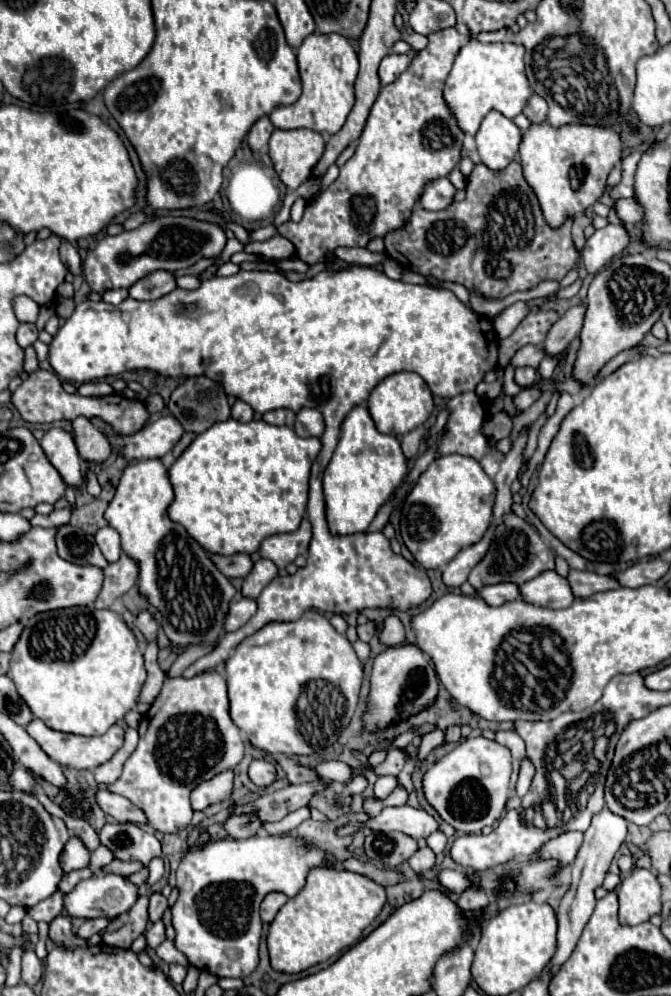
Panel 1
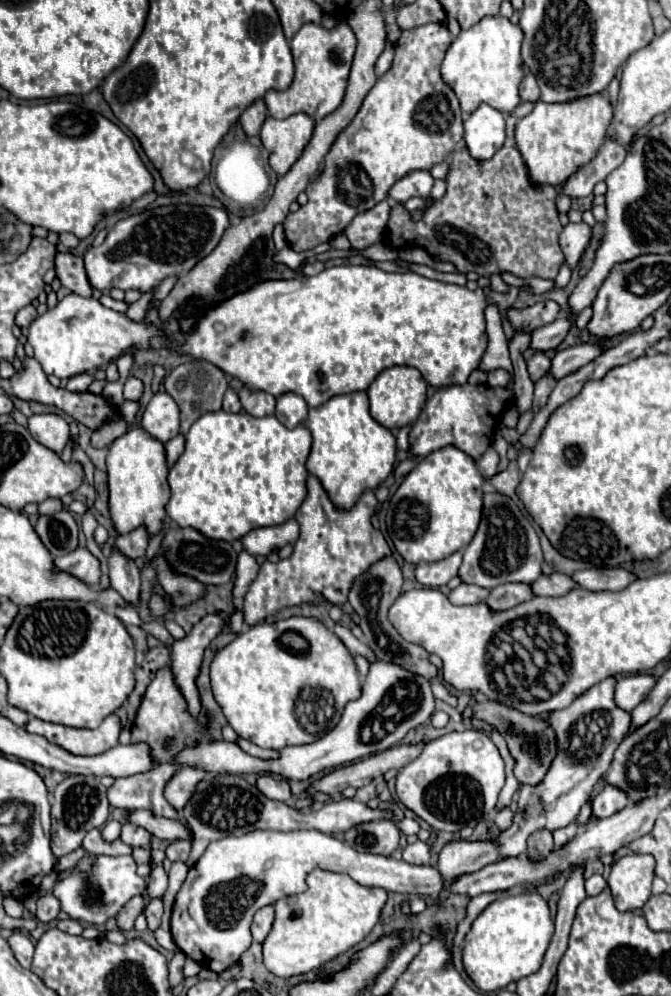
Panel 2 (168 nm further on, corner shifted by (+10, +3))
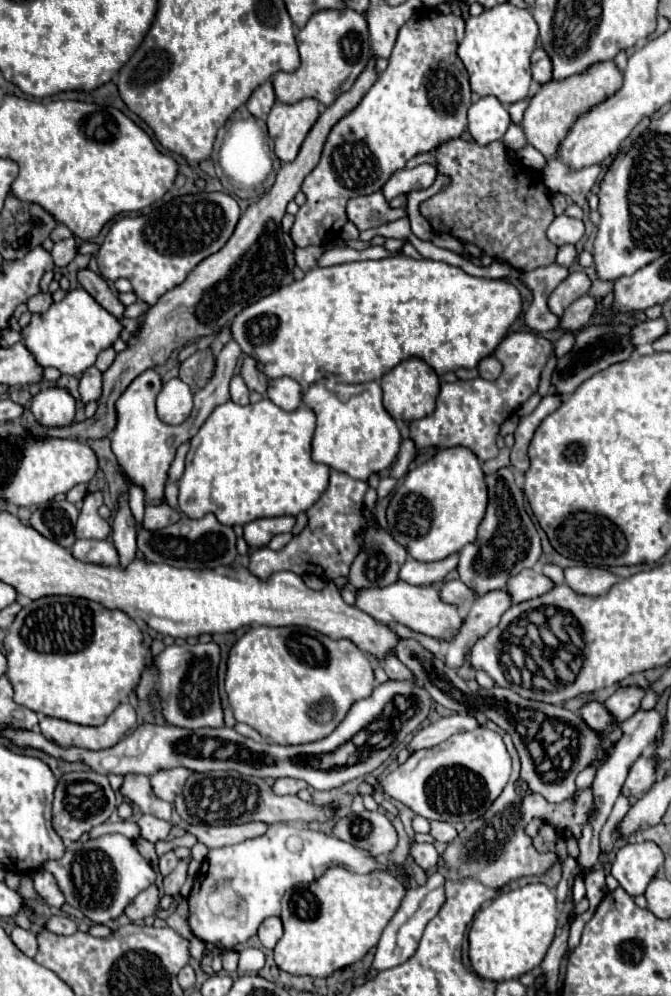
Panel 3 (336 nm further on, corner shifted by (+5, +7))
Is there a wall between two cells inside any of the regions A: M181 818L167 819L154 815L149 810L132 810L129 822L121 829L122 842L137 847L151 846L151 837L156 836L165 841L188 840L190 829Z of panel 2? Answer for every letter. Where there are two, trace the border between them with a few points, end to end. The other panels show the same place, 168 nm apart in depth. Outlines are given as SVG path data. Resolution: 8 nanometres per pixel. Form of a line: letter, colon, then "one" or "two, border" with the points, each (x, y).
A: two, border (129, 822), (143, 826), (153, 835)

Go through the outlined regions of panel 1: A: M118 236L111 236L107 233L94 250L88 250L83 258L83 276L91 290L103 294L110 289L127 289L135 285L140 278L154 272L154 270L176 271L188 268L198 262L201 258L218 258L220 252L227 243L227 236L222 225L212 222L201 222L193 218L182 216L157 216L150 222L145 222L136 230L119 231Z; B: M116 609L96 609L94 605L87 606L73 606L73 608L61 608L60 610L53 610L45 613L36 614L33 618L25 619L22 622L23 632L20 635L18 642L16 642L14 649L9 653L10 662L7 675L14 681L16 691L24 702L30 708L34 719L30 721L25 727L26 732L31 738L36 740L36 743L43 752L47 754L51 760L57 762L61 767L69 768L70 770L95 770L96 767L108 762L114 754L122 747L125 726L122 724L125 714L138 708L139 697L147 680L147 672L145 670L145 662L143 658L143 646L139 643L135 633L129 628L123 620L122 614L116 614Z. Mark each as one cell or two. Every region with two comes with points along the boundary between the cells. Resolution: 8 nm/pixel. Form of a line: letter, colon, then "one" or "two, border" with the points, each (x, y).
A: one
B: two, border (35, 717), (57, 731), (87, 736), (99, 735), (114, 723), (121, 724)

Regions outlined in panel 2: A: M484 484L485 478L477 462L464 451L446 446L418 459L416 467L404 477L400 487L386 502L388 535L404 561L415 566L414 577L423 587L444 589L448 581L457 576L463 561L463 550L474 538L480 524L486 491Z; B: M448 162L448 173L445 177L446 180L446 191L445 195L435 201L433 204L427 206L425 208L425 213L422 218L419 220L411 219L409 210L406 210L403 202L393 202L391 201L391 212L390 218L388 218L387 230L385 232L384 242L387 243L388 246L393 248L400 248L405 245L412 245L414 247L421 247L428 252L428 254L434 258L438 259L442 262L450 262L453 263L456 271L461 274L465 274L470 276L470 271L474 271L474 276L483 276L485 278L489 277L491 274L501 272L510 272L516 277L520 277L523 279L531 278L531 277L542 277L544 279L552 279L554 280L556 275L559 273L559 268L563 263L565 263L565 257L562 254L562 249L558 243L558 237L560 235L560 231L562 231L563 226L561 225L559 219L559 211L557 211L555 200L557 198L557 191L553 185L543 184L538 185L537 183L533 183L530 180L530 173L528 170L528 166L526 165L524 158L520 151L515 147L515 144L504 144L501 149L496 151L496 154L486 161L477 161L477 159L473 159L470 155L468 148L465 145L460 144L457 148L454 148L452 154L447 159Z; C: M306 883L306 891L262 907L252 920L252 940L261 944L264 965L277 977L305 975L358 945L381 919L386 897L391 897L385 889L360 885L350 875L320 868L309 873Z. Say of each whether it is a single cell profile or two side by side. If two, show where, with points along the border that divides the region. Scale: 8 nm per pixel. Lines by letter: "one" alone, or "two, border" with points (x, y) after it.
A: two, border (462, 552), (458, 550), (433, 562), (422, 561), (414, 565)
B: one
C: two, border (273, 905), (273, 922), (262, 944)

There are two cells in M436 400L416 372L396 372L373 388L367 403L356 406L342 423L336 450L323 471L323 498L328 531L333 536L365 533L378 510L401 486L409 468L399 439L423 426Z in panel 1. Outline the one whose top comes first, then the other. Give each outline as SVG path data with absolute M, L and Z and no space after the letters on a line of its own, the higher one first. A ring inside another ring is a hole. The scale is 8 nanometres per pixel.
M396 372L381 380L367 399L367 410L381 434L401 437L423 426L432 415L436 400L424 379L416 372Z
M363 404L353 408L342 423L336 450L323 471L323 498L328 531L333 536L365 533L378 510L401 486L409 468L399 437L381 434Z

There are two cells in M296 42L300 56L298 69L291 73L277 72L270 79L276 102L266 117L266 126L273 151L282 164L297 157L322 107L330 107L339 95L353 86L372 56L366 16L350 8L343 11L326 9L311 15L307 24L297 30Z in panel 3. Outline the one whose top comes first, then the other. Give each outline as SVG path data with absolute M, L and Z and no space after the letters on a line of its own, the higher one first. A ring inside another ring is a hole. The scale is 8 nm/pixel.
M350 8L343 11L326 9L311 15L307 24L297 30L296 42L300 56L298 69L291 73L277 72L270 79L276 101L285 104L312 98L321 107L330 107L339 95L353 86L372 56L366 16Z
M312 98L292 104L275 102L266 117L266 126L273 151L282 164L290 163L297 157L299 148L317 122L321 109L321 104Z

